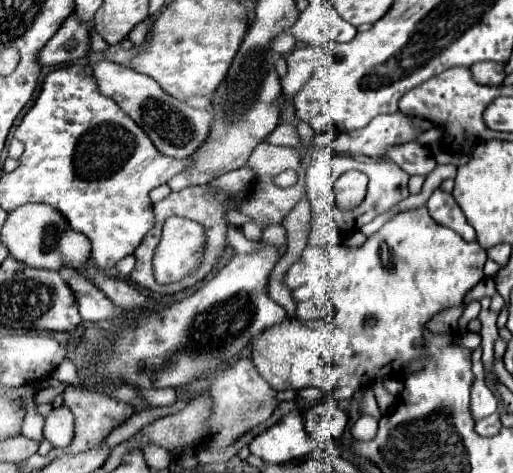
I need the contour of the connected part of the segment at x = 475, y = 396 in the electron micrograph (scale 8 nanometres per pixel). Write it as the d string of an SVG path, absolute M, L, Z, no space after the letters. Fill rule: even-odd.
M476 348L472 350L472 374L474 374L474 384L470 388L470 414L476 420L486 418L496 412L496 398L492 392L486 388L484 382L484 370L482 370L482 350Z

